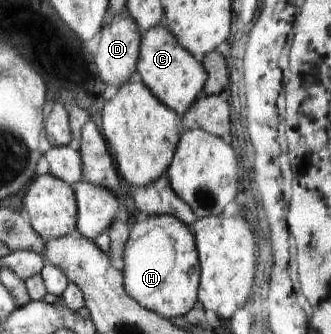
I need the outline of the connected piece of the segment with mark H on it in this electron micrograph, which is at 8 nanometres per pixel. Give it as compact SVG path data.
M169 215L142 216L131 225L123 252L125 291L143 307L161 317L183 317L198 303L200 265L194 234L189 226Z

